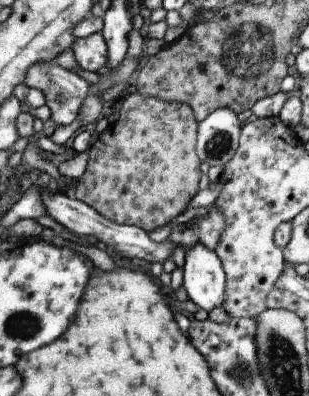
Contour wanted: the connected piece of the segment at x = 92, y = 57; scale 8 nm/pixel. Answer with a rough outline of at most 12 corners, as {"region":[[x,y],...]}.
{"region":[[102,31],[72,44],[83,70],[98,72],[108,63]]}

